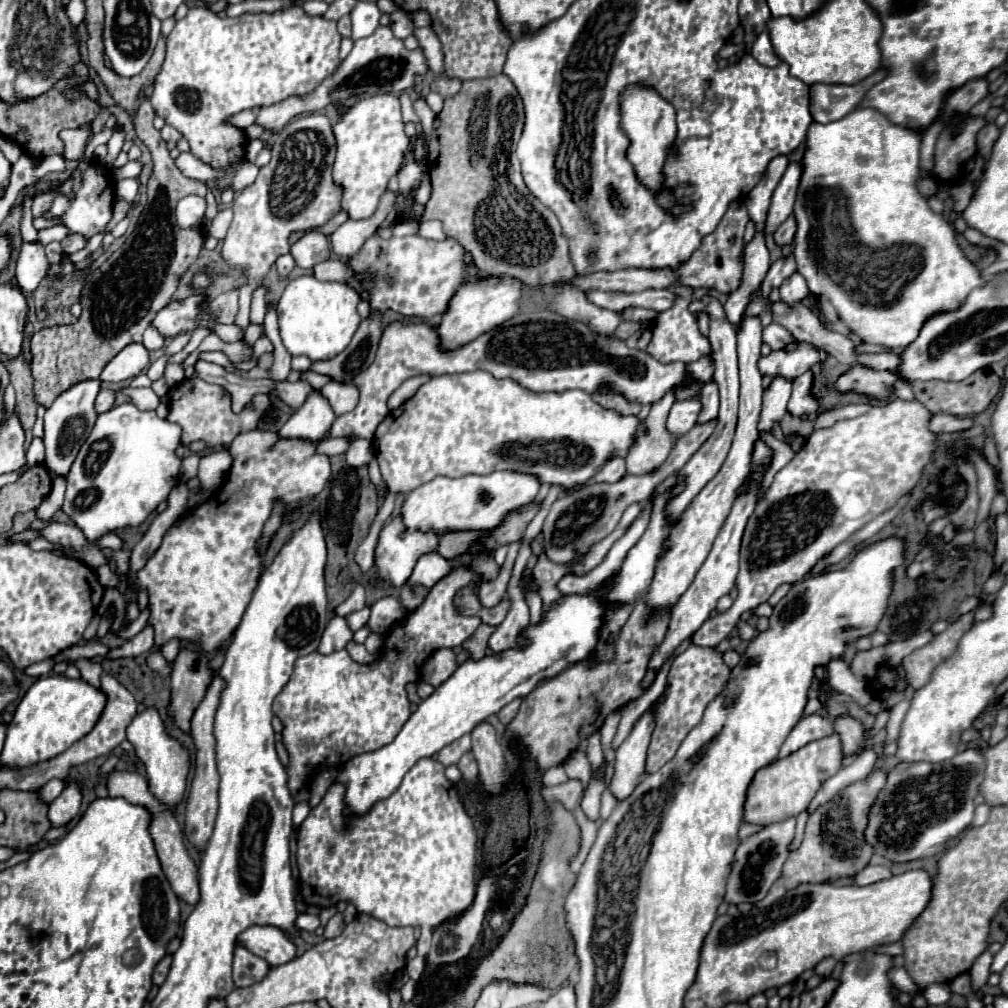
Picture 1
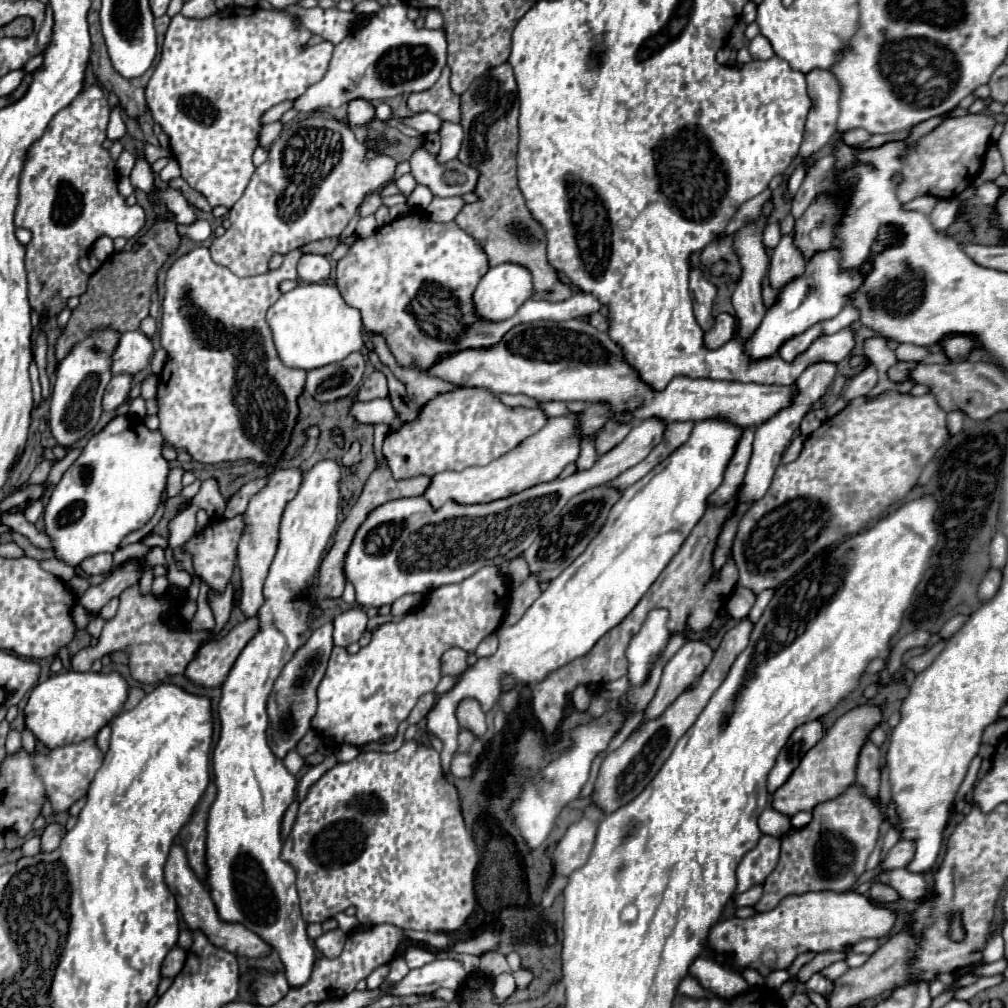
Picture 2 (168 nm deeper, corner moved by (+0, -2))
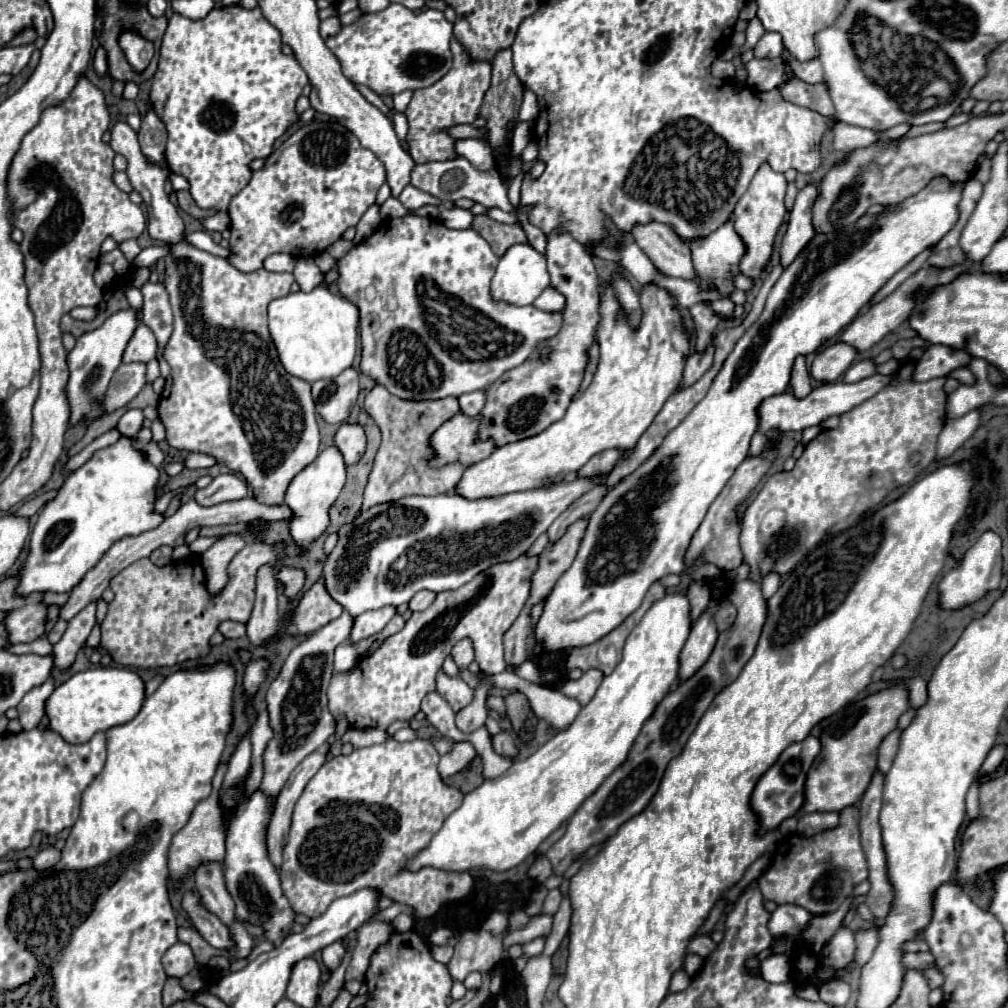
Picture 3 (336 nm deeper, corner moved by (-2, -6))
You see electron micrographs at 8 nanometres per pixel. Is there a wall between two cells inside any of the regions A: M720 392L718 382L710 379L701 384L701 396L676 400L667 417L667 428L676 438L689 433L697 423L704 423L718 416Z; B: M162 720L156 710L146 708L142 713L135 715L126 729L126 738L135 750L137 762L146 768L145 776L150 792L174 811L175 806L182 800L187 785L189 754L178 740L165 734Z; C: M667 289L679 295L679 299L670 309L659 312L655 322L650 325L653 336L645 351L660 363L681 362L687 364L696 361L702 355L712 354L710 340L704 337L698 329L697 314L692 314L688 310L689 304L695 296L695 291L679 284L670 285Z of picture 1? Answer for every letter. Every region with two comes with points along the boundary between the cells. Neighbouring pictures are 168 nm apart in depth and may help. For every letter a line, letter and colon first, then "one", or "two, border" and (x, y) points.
A: two, border (701, 396), (701, 411), (697, 416), (698, 422)
B: one
C: one

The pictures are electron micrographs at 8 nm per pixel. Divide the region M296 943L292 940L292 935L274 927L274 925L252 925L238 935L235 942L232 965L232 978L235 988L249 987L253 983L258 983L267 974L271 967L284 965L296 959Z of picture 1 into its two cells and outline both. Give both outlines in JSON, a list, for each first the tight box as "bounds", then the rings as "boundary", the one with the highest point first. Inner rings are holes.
[{"bounds":[236,925,297,967],"boundary":[[[252,925],[240,933],[236,941],[254,955],[265,959],[271,967],[284,965],[297,956],[292,935],[274,925]]]},{"bounds":[232,942,271,988],"boundary":[[[235,942],[233,954],[232,978],[235,988],[249,987],[253,983],[258,983],[271,969],[271,965],[265,959],[251,953],[240,942]]]}]

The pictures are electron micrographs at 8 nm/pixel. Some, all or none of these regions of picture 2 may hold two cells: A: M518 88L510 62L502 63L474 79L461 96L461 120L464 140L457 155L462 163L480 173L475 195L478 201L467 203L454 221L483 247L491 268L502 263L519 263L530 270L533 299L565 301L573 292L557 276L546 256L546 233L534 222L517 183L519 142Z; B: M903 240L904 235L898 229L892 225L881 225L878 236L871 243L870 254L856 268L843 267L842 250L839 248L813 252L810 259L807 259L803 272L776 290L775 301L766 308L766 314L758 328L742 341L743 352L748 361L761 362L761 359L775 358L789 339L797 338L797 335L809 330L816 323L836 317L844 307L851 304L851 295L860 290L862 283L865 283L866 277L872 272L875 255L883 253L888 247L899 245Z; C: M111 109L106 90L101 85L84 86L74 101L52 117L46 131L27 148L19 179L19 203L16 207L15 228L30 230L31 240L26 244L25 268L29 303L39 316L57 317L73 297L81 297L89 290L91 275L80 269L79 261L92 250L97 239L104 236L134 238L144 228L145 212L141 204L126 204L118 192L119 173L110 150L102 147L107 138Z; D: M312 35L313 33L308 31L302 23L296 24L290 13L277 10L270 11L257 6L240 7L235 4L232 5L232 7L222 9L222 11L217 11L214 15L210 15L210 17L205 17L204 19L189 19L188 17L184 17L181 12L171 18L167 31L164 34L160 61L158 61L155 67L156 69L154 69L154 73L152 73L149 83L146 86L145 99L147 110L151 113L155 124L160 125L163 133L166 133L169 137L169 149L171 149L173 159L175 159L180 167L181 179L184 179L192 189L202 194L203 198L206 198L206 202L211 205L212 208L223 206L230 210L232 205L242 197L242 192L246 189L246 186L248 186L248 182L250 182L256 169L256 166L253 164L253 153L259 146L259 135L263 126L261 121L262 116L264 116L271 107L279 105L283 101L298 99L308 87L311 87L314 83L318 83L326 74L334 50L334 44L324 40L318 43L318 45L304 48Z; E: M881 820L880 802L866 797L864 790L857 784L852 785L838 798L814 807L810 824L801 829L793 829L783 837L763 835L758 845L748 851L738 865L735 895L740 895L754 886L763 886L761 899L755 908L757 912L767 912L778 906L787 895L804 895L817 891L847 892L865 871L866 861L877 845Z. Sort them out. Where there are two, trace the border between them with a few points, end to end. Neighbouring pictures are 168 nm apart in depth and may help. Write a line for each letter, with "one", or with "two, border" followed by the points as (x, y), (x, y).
A: one
B: one
C: one
D: one
E: two, border (782, 837), (780, 839), (777, 862), (765, 877), (763, 885)

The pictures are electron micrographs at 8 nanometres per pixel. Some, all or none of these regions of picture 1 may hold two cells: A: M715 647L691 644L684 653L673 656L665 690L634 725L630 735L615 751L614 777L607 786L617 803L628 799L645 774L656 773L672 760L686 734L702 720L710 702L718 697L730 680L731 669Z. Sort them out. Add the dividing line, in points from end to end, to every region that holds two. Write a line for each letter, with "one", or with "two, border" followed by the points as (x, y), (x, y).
A: two, border (650, 709), (654, 725), (646, 749), (644, 764), (646, 773)

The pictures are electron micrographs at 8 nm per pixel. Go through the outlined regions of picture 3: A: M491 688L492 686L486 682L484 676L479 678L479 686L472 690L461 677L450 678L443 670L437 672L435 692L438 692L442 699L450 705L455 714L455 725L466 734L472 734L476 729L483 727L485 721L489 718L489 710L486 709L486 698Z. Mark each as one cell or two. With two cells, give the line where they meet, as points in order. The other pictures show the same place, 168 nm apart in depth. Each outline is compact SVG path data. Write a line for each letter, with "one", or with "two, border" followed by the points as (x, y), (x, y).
A: two, border (474, 690), (472, 700), (454, 713)

